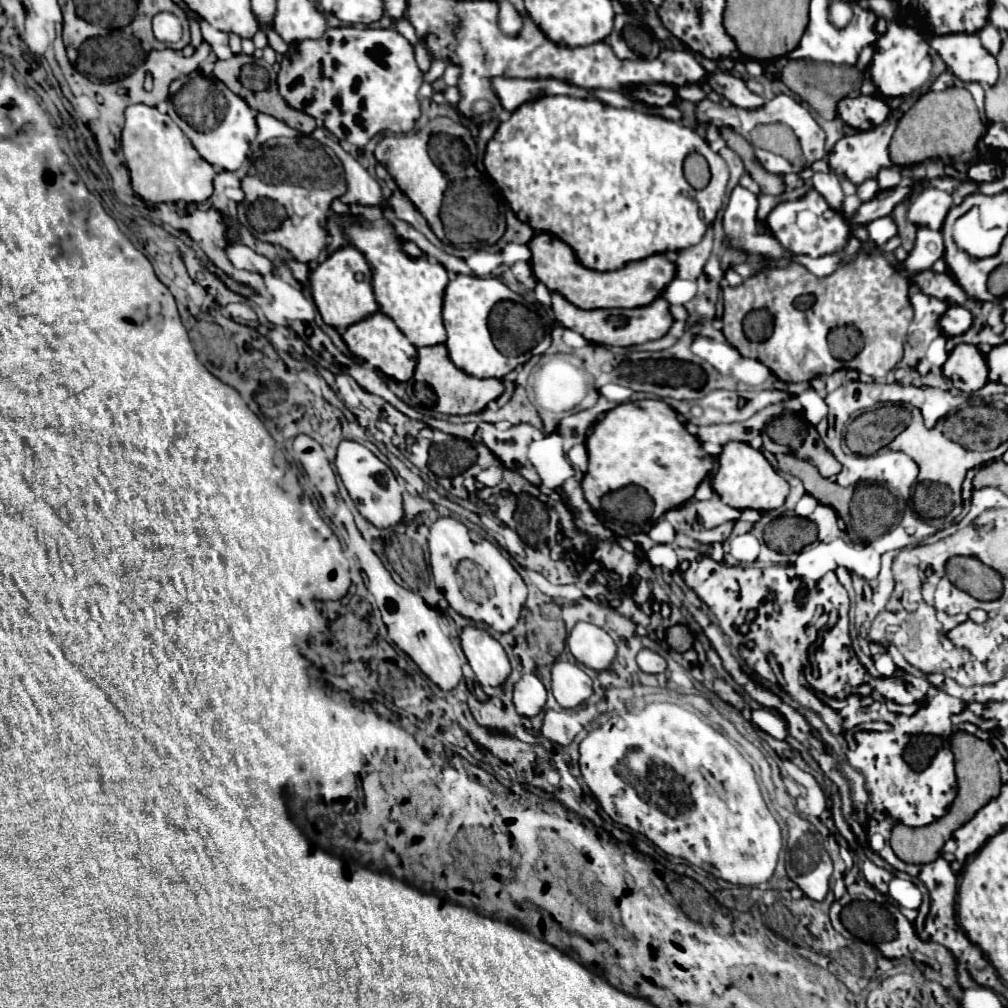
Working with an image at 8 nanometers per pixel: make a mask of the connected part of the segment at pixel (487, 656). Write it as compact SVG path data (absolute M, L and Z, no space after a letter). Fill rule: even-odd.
M463 627L461 649L481 685L501 685L511 673L505 649L487 631L477 627Z

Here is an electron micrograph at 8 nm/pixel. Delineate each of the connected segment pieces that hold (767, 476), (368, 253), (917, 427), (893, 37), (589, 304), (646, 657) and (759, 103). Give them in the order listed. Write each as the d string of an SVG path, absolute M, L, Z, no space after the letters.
M727 443L719 455L719 469L711 477L711 485L723 503L735 509L757 509L757 511L773 511L779 509L787 495L789 483L771 467L765 455L753 449L747 443Z
M369 207L363 221L369 225L355 225L353 219L345 227L345 237L355 245L373 267L373 293L385 315L407 335L415 347L439 345L447 341L447 333L441 321L443 293L449 283L449 273L441 263L431 263L427 257L409 257L401 251L401 243L395 237L383 237L383 215L379 209Z
M911 409L913 413L913 421L911 425L899 433L891 443L889 443L889 449L893 451L903 451L907 453L917 465L919 465L919 477L917 477L917 483L923 483L923 481L937 481L937 483L943 483L947 485L951 491L953 491L953 511L949 513L949 521L953 521L959 513L961 513L961 485L965 481L965 475L969 469L989 461L989 459L997 459L1001 457L1003 453L999 453L999 449L995 451L969 451L969 449L963 449L959 443L947 439L941 431L941 423L937 423L933 429L927 429L925 423L923 423L923 415L919 409Z
M889 23L887 31L877 39L873 45L875 55L871 61L871 77L877 89L885 97L903 97L925 85L931 77L931 57L929 57L929 43L927 39L907 25Z
M537 233L529 241L529 249L533 253L531 257L531 267L535 277L549 287L549 291L561 293L567 301L581 309L611 309L611 307L625 307L625 309L635 309L643 305L651 305L675 279L677 265L667 259L665 253L651 255L643 261L631 261L623 269L601 273L587 269L579 263L575 251L561 241L559 237L551 233Z
M641 649L639 655L637 655L637 663L639 663L641 671L653 673L653 675L655 675L655 673L663 673L665 667L667 667L665 659L663 659L659 653L651 651L651 649Z
M717 73L717 75L707 75L707 87L719 93L721 97L729 99L733 105L743 107L743 109L757 109L765 105L765 99L753 91L747 89L741 77L729 75L729 73Z

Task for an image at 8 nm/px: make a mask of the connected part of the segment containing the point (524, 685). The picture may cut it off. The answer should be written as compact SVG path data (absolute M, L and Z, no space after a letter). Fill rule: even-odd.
M533 673L523 675L515 683L513 703L515 703L519 715L525 715L525 717L537 715L541 711L541 707L545 705L545 701L547 701L547 691L537 675L533 675Z

